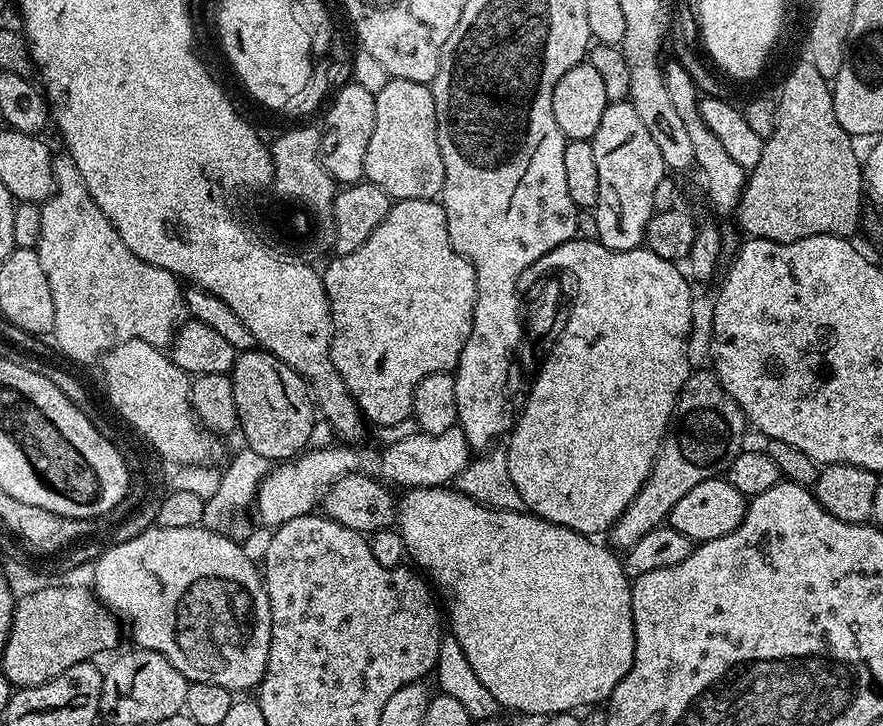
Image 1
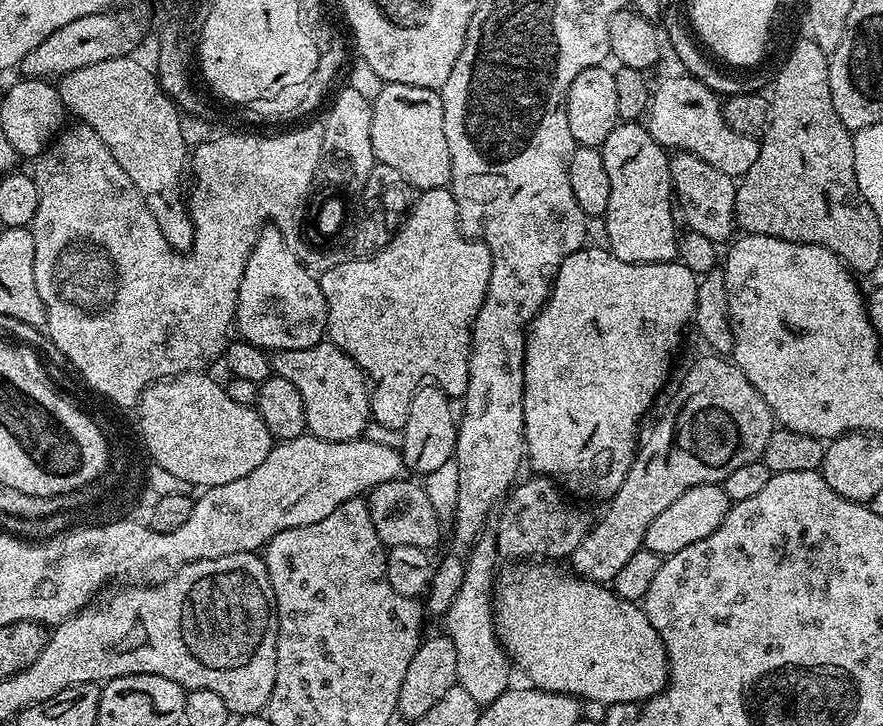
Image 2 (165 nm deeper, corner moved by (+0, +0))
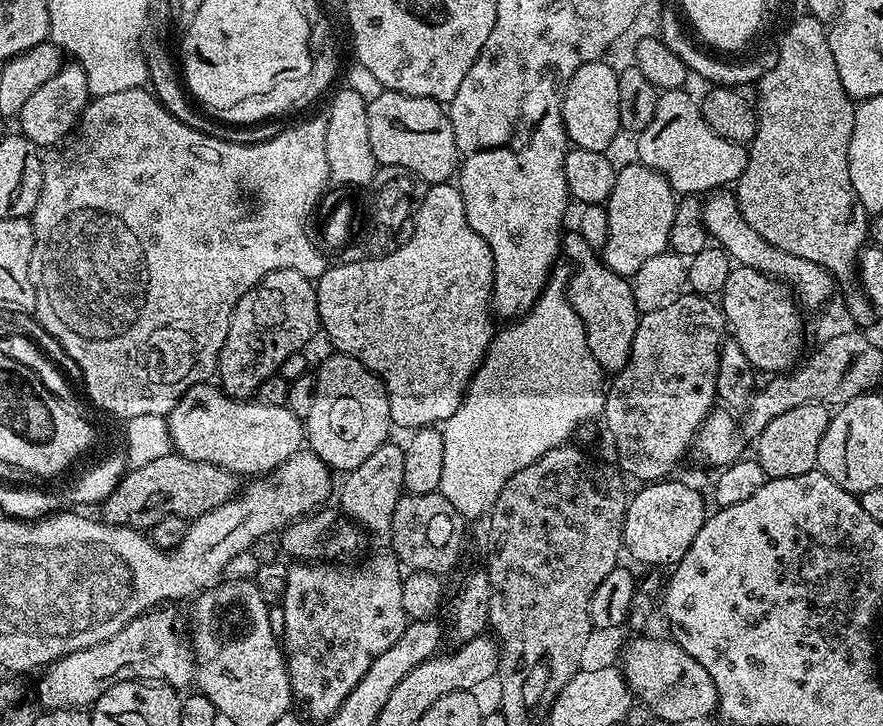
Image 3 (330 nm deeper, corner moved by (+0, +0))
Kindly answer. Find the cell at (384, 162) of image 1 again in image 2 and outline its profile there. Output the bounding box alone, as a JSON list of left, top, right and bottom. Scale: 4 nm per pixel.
[370,84,452,190]

